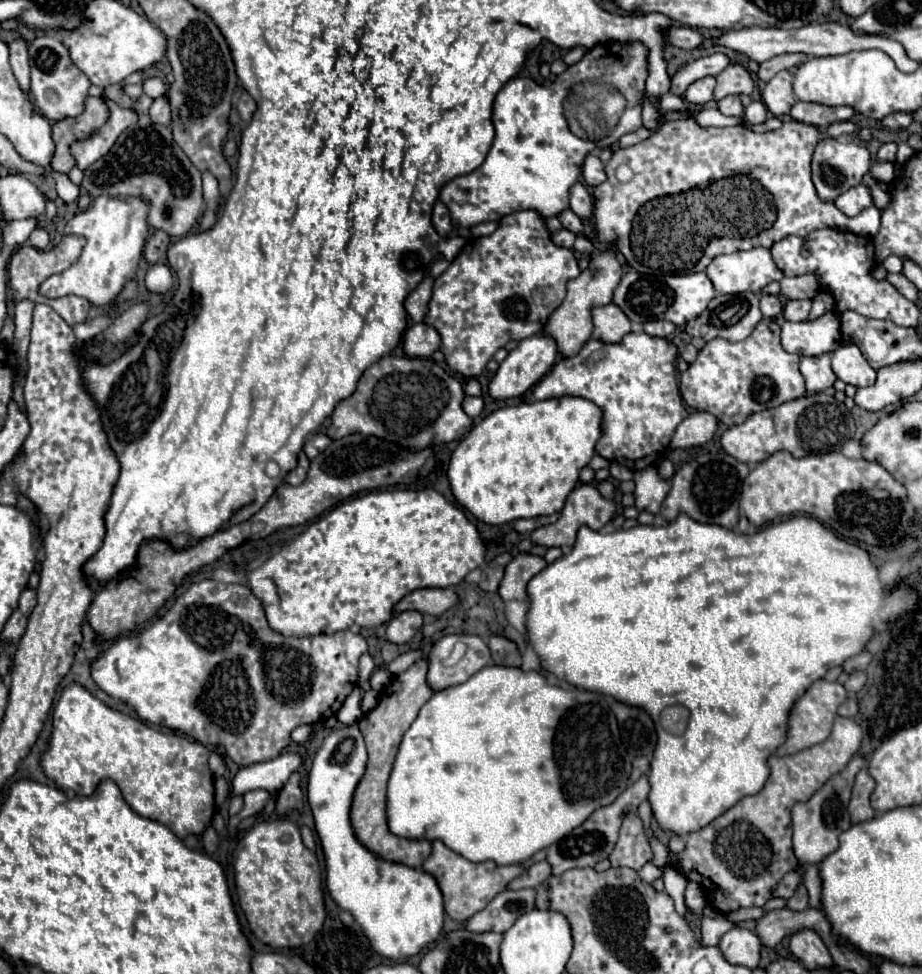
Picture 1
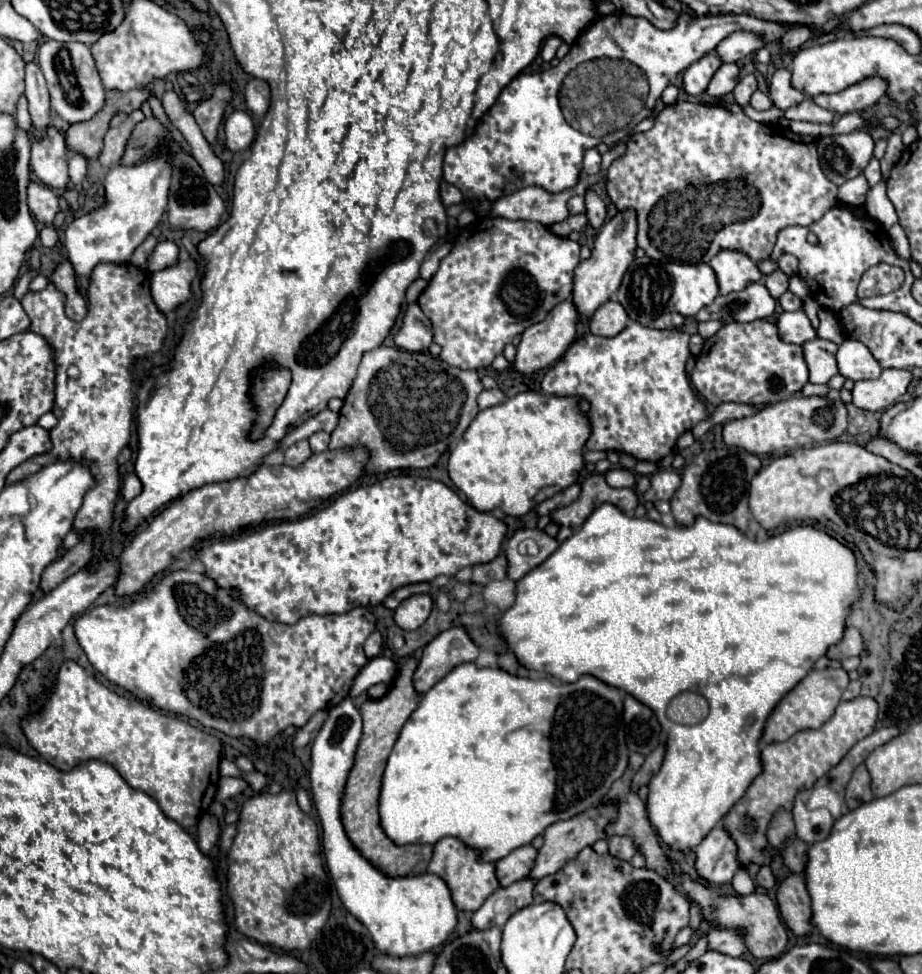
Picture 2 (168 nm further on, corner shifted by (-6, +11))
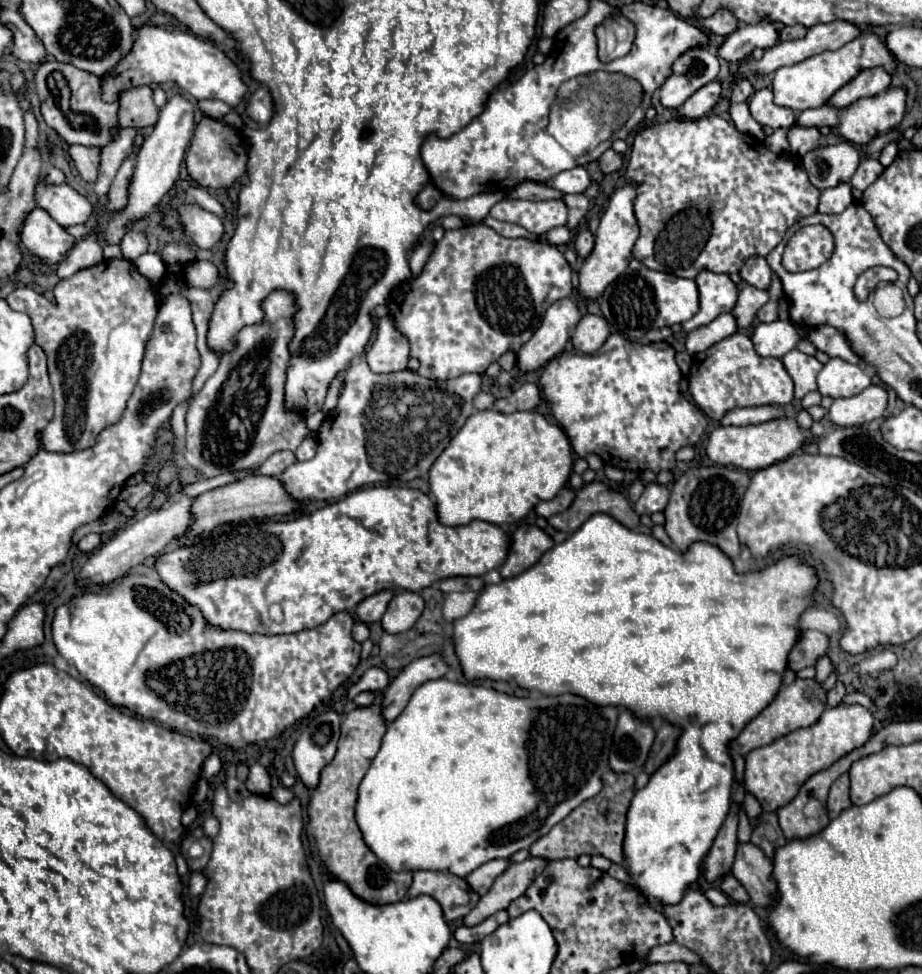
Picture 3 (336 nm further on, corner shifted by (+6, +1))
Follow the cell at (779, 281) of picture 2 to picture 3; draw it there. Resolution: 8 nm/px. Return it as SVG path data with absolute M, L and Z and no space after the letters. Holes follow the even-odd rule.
M752 256L744 262L744 266L740 268L740 278L760 290L766 290L770 286L770 278L772 278L772 270L768 268L766 258L762 256Z

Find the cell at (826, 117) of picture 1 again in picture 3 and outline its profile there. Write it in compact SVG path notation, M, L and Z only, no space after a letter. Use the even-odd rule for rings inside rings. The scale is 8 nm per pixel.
M868 68L862 70L856 78L852 78L844 88L840 88L832 98L830 104L834 104L836 108L846 108L852 102L866 98L866 96L876 96L880 92L884 92L892 82L892 76L886 72L886 68Z

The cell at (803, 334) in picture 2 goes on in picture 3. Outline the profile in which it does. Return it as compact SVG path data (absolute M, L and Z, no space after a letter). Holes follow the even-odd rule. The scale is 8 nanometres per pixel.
M776 320L770 324L758 324L752 342L762 358L782 358L786 352L796 348L804 330L790 320Z

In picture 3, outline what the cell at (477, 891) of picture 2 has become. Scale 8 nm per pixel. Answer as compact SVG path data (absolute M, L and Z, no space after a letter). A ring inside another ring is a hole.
M432 870L414 872L408 898L416 898L420 894L432 896L442 906L446 920L464 918L478 904L480 898L476 892L472 892L472 888L464 878L454 876L450 872L432 872Z

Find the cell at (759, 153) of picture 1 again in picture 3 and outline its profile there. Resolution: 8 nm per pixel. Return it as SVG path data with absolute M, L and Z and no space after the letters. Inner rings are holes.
M720 116L670 120L644 128L634 138L626 176L638 184L634 210L640 224L640 238L632 250L634 258L650 270L680 278L696 278L700 270L738 272L750 256L766 256L794 222L812 216L820 198L820 190L812 186L808 174L792 156L768 152L766 146L748 134L740 134L734 124Z

